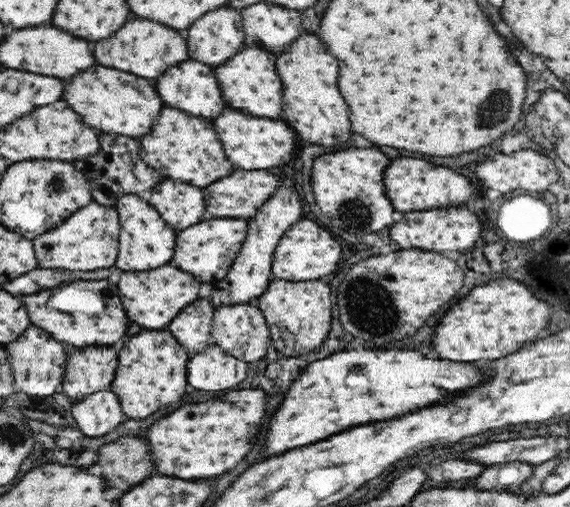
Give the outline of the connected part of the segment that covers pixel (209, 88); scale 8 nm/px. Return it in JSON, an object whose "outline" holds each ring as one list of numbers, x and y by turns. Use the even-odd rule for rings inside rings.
{"outline":[[182,61,180,65,174,65,166,69,166,73,160,79,154,79,154,89,158,91,160,99,174,109,194,113,196,117,218,117,218,113,224,111,226,105,222,105,222,95,218,93,218,81,214,81,214,73,210,73,210,67,200,61]]}

